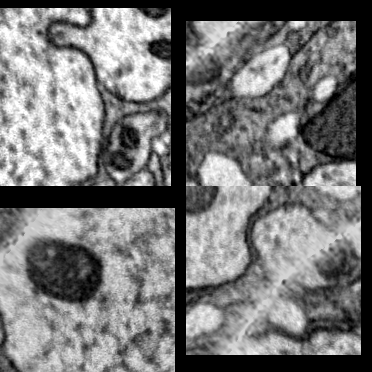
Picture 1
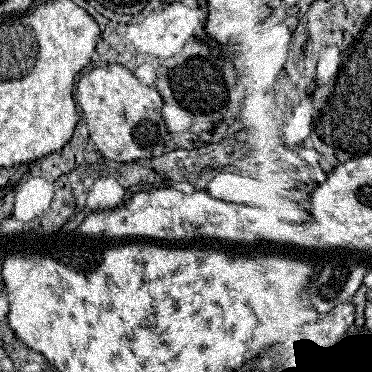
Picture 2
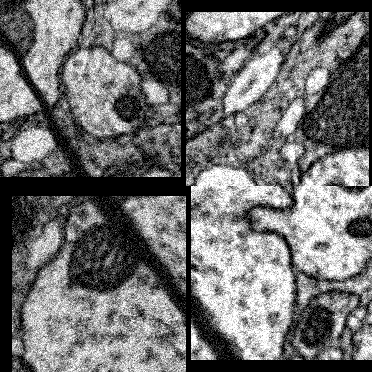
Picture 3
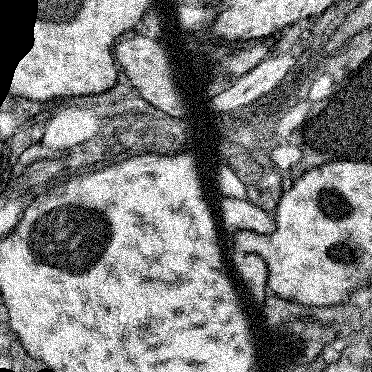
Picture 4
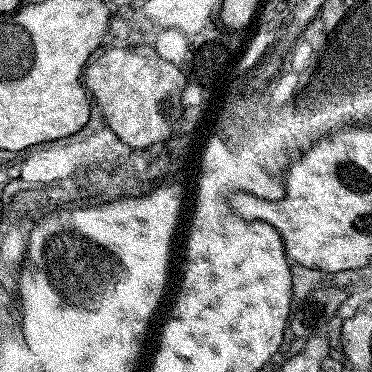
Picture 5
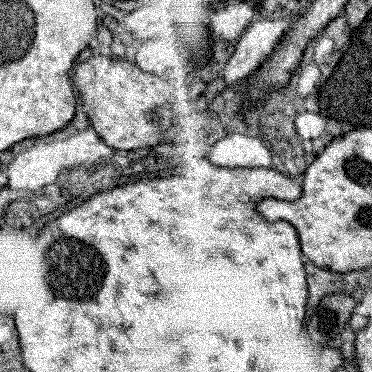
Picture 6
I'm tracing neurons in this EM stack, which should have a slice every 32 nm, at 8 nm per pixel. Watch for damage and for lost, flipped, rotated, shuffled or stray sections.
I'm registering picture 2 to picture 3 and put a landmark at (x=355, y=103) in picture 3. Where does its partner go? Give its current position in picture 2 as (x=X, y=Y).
(x=367, y=99)

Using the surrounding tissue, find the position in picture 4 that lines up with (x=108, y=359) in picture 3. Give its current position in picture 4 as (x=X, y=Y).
(x=79, y=348)

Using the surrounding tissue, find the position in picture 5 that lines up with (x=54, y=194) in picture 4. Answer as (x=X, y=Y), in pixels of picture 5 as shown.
(x=51, y=219)

